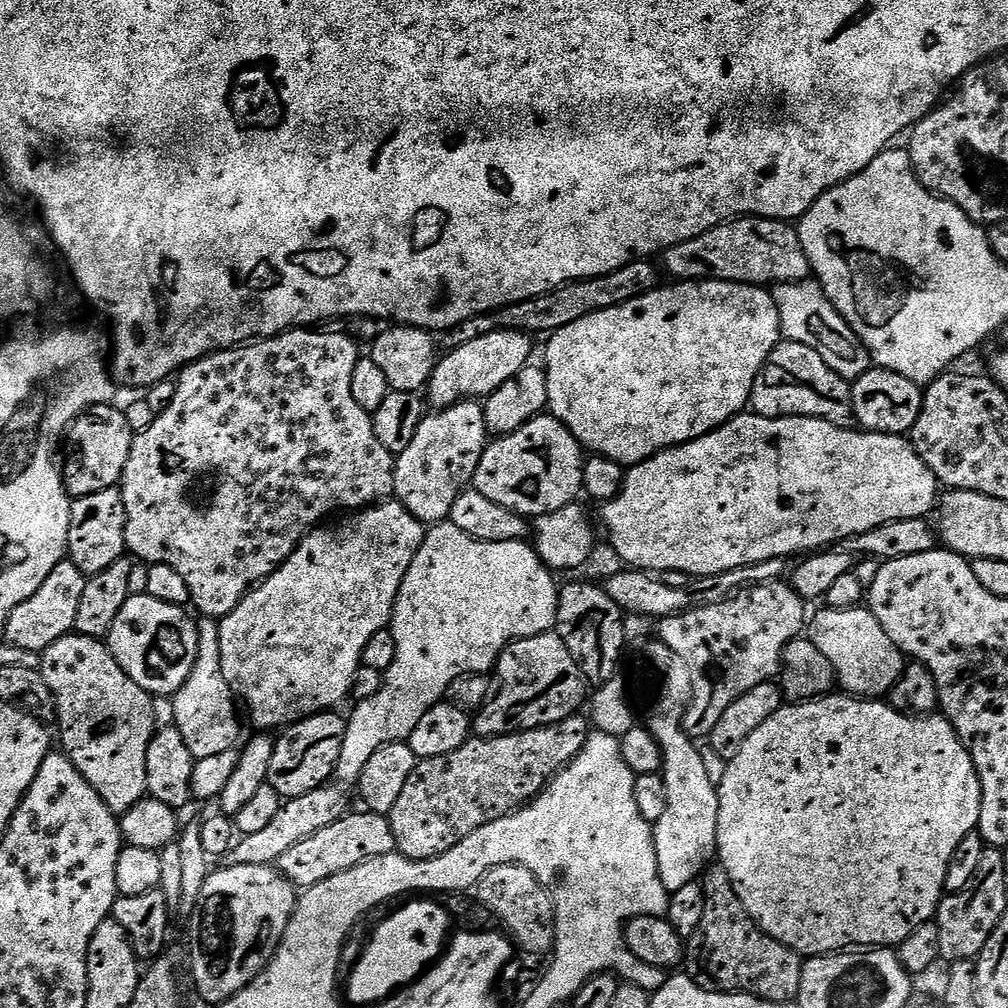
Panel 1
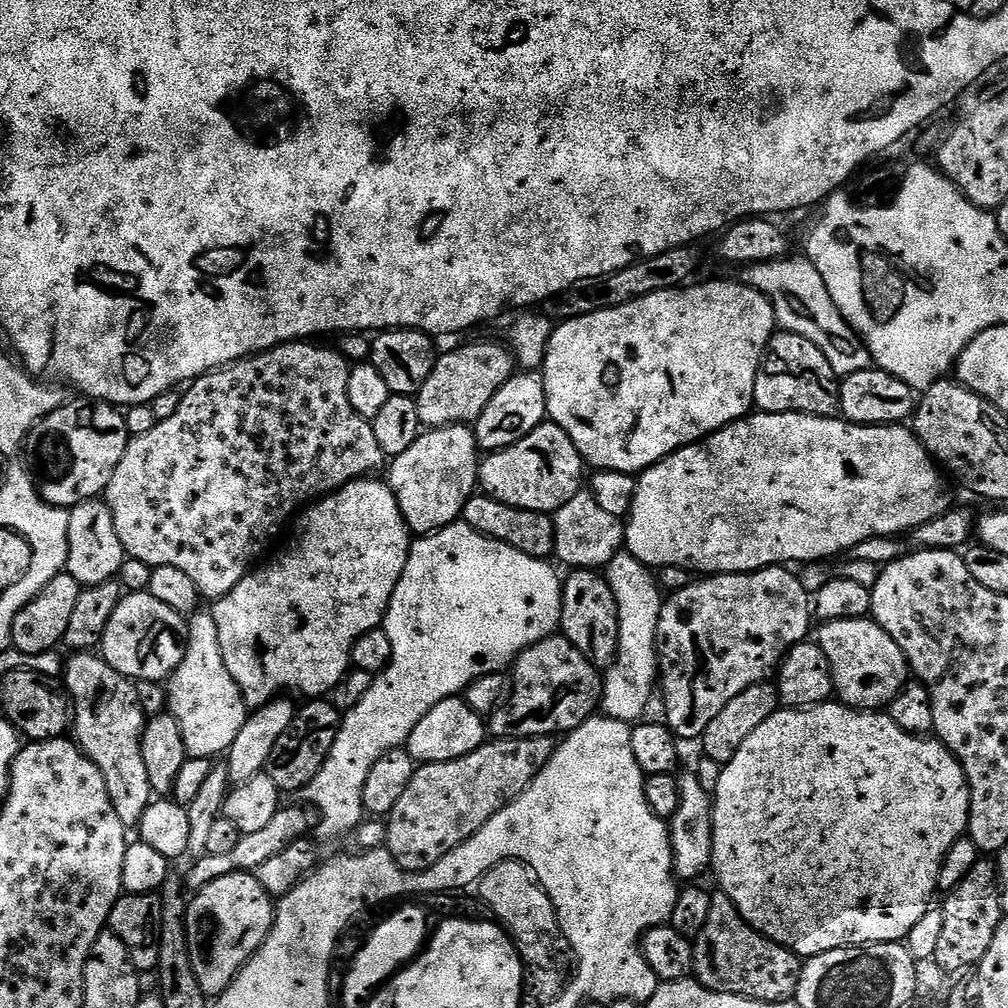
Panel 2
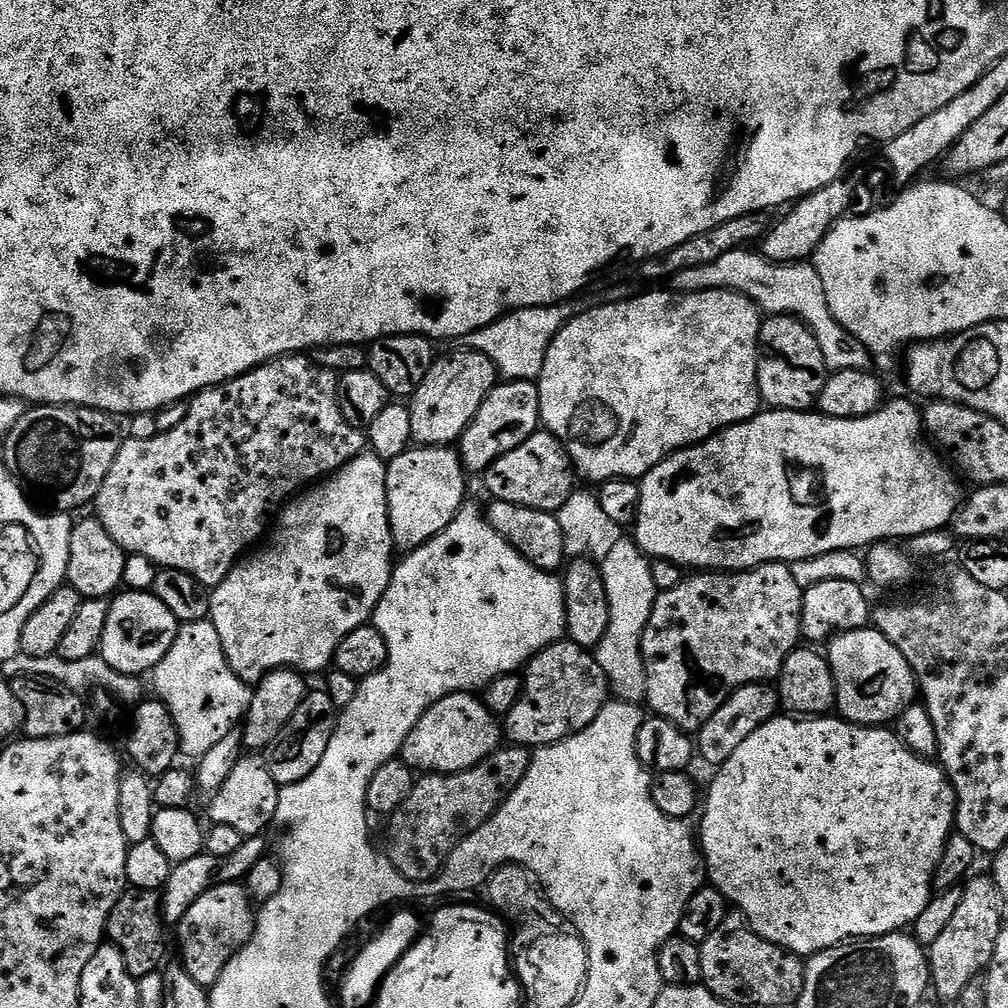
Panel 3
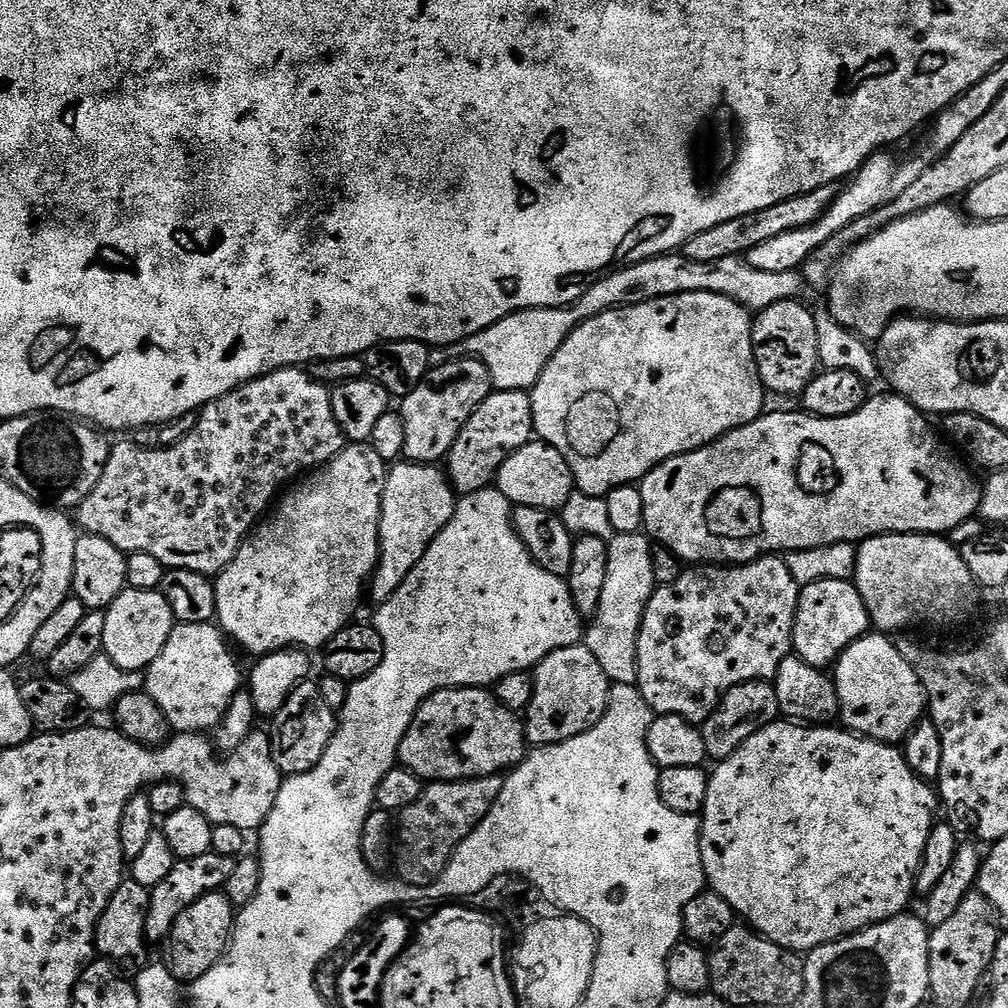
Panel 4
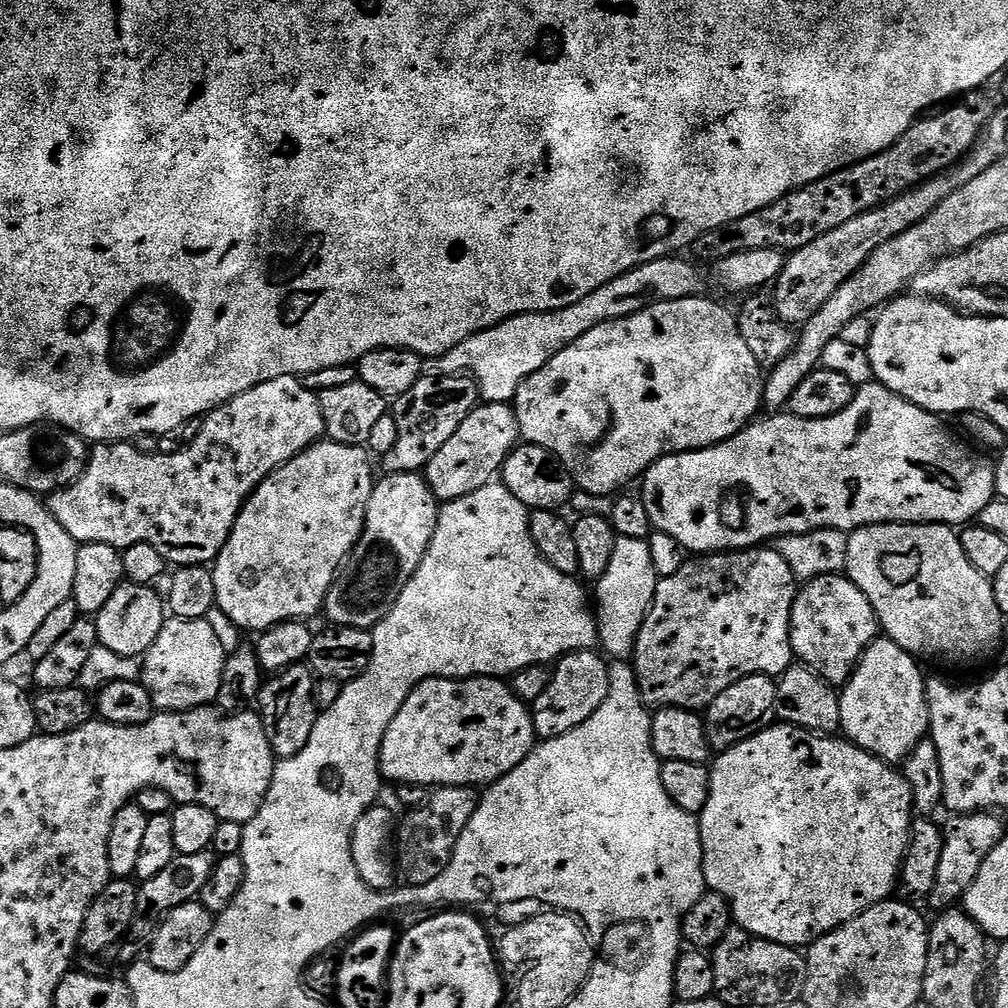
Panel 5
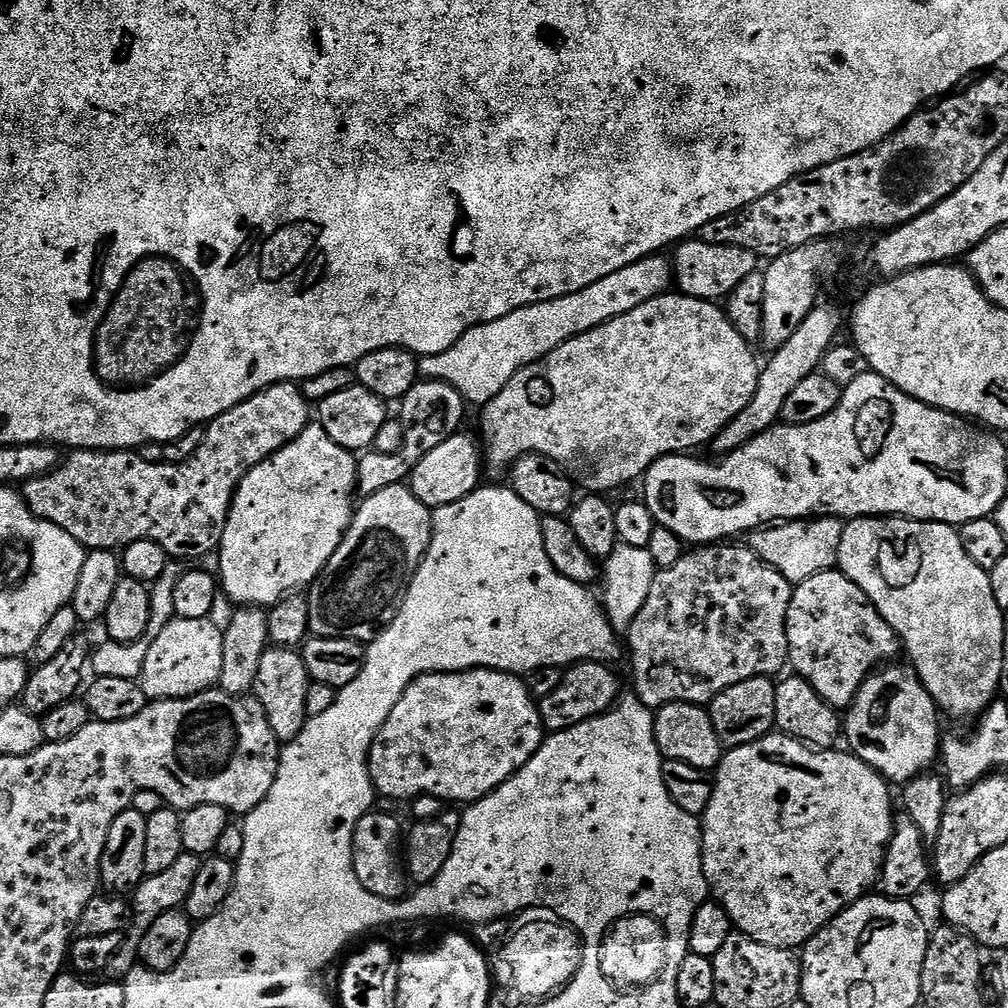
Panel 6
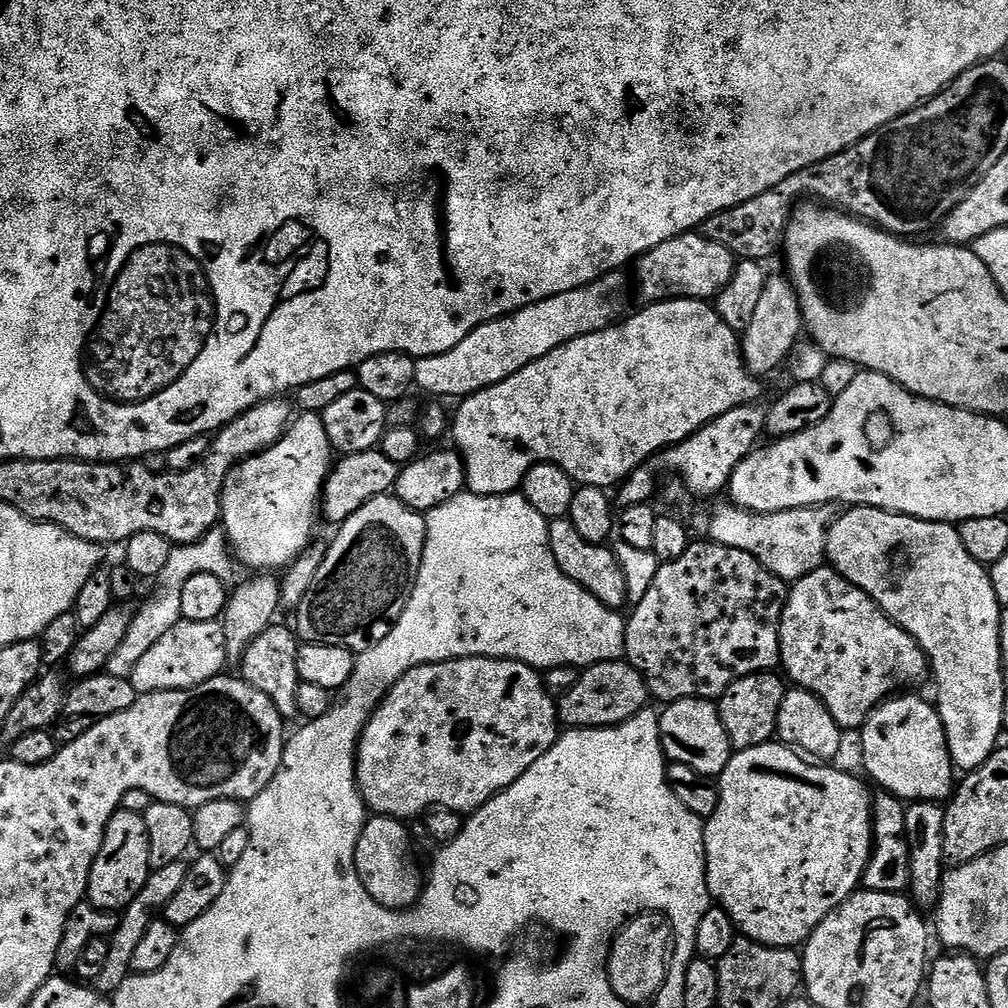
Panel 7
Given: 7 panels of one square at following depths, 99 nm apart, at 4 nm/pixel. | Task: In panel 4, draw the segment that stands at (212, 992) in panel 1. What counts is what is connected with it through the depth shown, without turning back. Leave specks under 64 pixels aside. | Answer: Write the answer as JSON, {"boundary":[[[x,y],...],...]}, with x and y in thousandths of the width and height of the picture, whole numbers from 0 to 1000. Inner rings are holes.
{"boundary":[[[221,884],[204,885],[200,891],[196,891],[196,895],[174,910],[170,917],[161,955],[177,974],[189,974],[221,948],[232,920],[232,902]]]}

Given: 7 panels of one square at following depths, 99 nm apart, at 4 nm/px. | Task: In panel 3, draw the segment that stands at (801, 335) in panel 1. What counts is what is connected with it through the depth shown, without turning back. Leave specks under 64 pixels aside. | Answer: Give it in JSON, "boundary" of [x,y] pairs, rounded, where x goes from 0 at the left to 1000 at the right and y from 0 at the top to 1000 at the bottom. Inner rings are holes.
{"boundary":[[[733,246],[716,252],[716,256],[700,264],[688,264],[666,275],[670,289],[677,290],[731,290],[746,299],[755,311],[762,313],[789,313],[812,335],[815,343],[815,355],[825,369],[835,367],[862,368],[866,364],[865,352],[827,315],[819,300],[819,288],[815,288],[815,276],[809,261],[770,262],[760,257],[753,249]]]}

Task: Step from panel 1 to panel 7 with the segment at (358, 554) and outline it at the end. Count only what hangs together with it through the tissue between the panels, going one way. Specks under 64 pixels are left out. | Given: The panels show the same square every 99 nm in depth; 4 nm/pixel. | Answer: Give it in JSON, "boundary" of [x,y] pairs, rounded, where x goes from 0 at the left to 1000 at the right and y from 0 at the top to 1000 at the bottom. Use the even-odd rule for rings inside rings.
{"boundary":[[[298,409],[286,422],[286,428],[275,440],[270,440],[255,452],[238,457],[224,470],[218,491],[218,515],[223,532],[233,555],[255,568],[266,569],[270,563],[285,565],[311,539],[310,519],[315,516],[315,501],[319,496],[321,480],[329,467],[331,445],[323,435],[323,423],[316,409]]]}

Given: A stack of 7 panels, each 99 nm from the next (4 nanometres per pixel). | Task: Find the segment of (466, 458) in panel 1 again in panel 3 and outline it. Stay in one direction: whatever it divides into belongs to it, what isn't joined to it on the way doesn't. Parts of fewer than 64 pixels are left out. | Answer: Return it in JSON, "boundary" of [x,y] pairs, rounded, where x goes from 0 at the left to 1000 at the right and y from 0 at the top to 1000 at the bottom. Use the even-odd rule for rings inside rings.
{"boundary":[[[409,442],[404,448],[395,450],[395,454],[384,457],[384,462],[383,490],[385,491],[385,513],[389,523],[389,539],[396,547],[398,544],[398,549],[404,550],[415,546],[420,540],[438,530],[438,526],[446,522],[448,515],[456,508],[456,503],[462,499],[460,459],[456,457],[455,447],[448,442],[435,444]]]}

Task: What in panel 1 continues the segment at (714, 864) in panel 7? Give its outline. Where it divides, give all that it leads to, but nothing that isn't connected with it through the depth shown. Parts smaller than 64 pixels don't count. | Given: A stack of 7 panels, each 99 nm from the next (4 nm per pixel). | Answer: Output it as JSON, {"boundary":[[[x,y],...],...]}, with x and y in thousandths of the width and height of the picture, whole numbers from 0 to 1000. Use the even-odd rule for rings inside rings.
{"boundary":[[[844,688],[829,689],[814,690],[813,694],[779,697],[768,709],[760,712],[760,716],[756,716],[756,720],[752,720],[752,724],[748,724],[748,728],[744,728],[744,732],[740,732],[736,744],[732,744],[730,751],[721,755],[722,763],[712,779],[714,799],[712,800],[710,843],[713,856],[720,863],[720,867],[724,867],[724,875],[728,875],[728,883],[732,887],[736,899],[740,899],[744,911],[748,911],[748,915],[760,928],[772,935],[776,935],[784,942],[791,944],[796,950],[820,948],[824,945],[838,942],[885,940],[886,938],[892,938],[899,931],[903,931],[903,927],[907,927],[907,923],[911,923],[911,919],[922,916],[929,908],[929,900],[933,898],[934,893],[938,888],[937,876],[938,875],[938,863],[942,859],[942,851],[946,851],[946,843],[950,843],[950,835],[954,835],[954,831],[958,831],[960,825],[969,824],[972,815],[972,805],[974,804],[974,780],[970,772],[970,764],[966,760],[958,740],[950,732],[946,720],[938,711],[935,708],[906,710],[900,706],[891,705],[890,702],[886,702],[884,698],[873,692],[850,692]]]}

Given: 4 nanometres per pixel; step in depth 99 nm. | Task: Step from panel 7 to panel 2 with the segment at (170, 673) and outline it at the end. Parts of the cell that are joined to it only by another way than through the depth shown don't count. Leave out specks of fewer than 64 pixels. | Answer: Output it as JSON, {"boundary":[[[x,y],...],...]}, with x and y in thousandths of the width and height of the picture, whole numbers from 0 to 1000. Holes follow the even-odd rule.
{"boundary":[[[198,605],[187,615],[187,640],[177,662],[165,676],[166,705],[181,724],[183,739],[189,752],[218,752],[236,732],[236,724],[246,715],[248,703],[236,677],[224,665],[220,641],[216,637],[216,617],[209,606]]]}

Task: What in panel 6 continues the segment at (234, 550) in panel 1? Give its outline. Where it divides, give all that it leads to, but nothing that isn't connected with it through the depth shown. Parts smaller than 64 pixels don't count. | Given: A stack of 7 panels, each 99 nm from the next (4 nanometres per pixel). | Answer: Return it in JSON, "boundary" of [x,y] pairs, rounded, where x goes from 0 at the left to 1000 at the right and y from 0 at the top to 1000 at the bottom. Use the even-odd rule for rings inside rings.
{"boundary":[[[297,380],[270,381],[267,385],[262,386],[261,389],[244,395],[236,403],[232,403],[224,411],[220,411],[217,415],[210,418],[209,421],[205,422],[202,425],[200,442],[196,442],[196,446],[192,451],[187,456],[182,456],[180,460],[168,460],[164,458],[157,461],[150,461],[143,458],[135,446],[75,446],[68,451],[71,452],[68,456],[66,453],[63,458],[57,460],[52,468],[47,468],[44,472],[39,472],[33,476],[25,476],[22,481],[22,495],[28,501],[29,506],[39,516],[45,516],[62,526],[65,526],[65,530],[69,530],[69,534],[73,534],[78,540],[83,541],[84,545],[122,546],[138,536],[148,536],[149,538],[156,539],[172,557],[198,556],[201,552],[208,551],[209,548],[211,551],[217,545],[218,535],[224,526],[224,518],[228,510],[230,495],[234,489],[234,483],[240,478],[240,474],[244,474],[244,470],[248,466],[252,466],[252,462],[256,462],[264,454],[268,454],[276,446],[280,446],[288,438],[292,438],[292,435],[296,435],[296,431],[300,431],[300,427],[308,419],[306,405],[308,405],[308,398],[302,394]]]}

